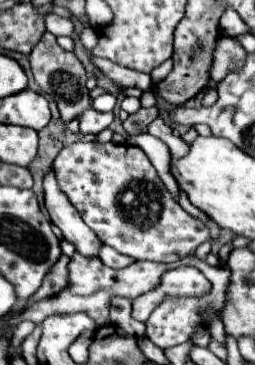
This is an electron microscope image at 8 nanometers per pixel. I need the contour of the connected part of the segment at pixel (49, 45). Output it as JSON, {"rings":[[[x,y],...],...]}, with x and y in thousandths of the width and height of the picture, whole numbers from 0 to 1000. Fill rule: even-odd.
{"rings":[[[196,88],[173,93],[173,104],[125,132],[118,142],[118,186],[125,186],[125,208],[141,219],[141,230],[165,241],[165,252],[196,258],[235,301],[235,329],[259,340],[306,318],[322,318],[345,296],[361,296],[361,268],[353,268],[353,247],[337,241],[337,192],[322,181],[322,170],[282,148],[259,142],[227,126],[220,99],[204,99]]]}

